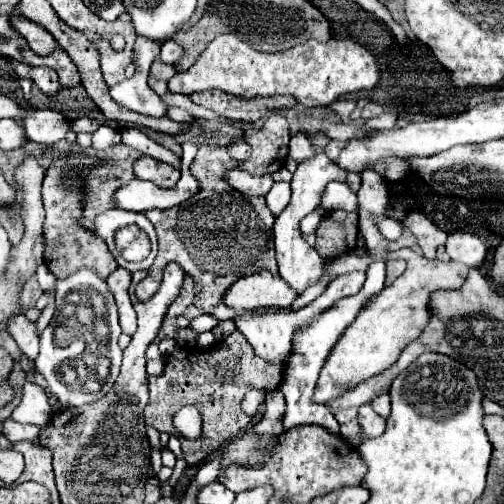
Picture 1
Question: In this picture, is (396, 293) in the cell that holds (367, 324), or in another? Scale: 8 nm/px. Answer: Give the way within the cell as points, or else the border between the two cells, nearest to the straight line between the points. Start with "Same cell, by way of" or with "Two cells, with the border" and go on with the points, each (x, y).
Same cell, by way of (385, 303)

